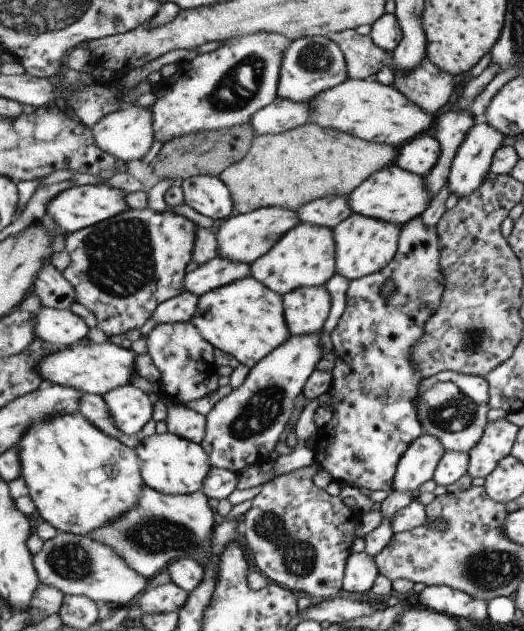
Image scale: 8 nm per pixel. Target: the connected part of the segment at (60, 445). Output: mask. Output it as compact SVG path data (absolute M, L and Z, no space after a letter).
M80 412L52 417L31 426L18 448L23 466L22 476L31 490L38 512L44 521L60 532L90 535L126 515L139 503L143 495L143 488L146 486L143 460L140 460L136 449L96 428Z

